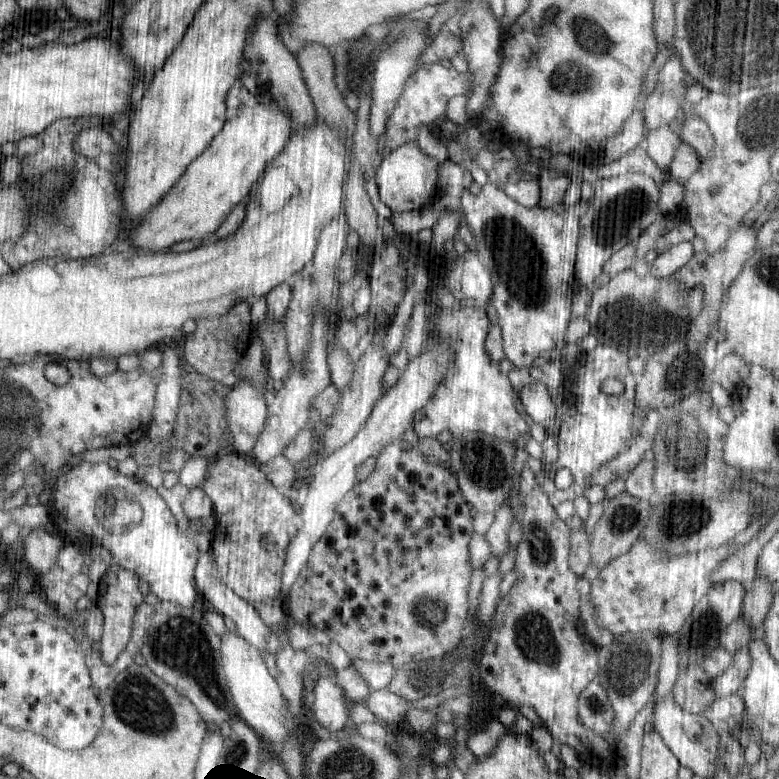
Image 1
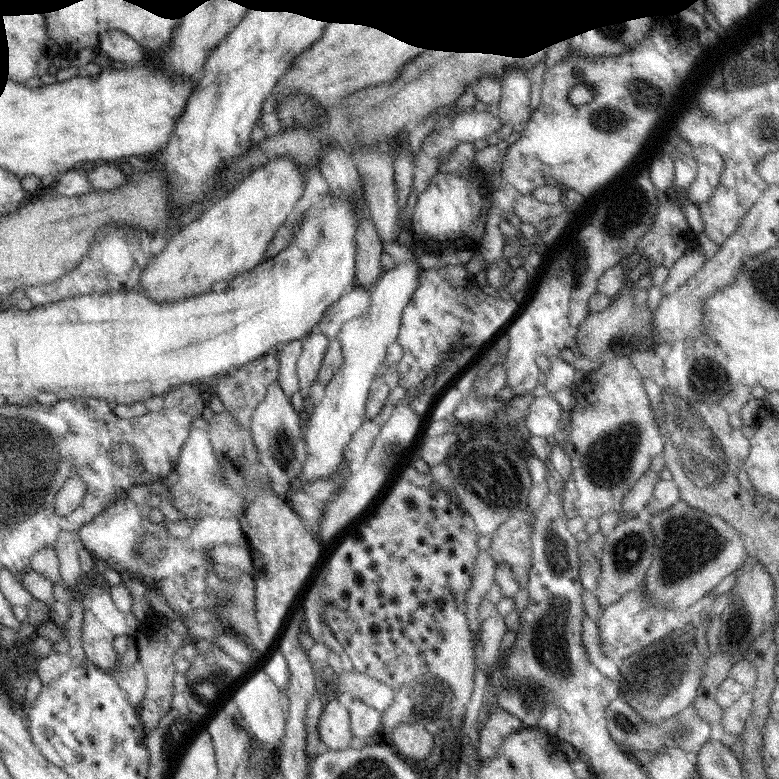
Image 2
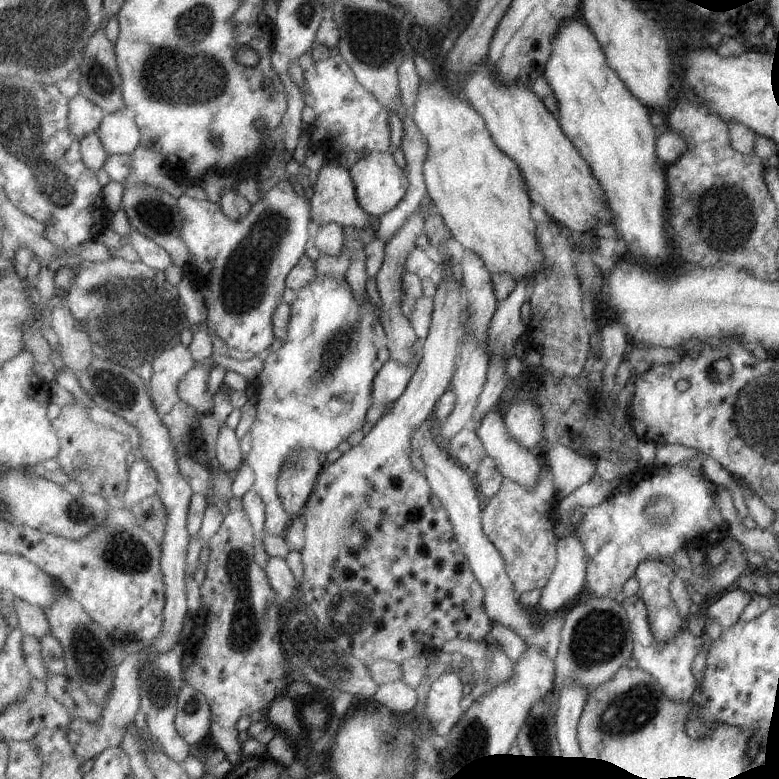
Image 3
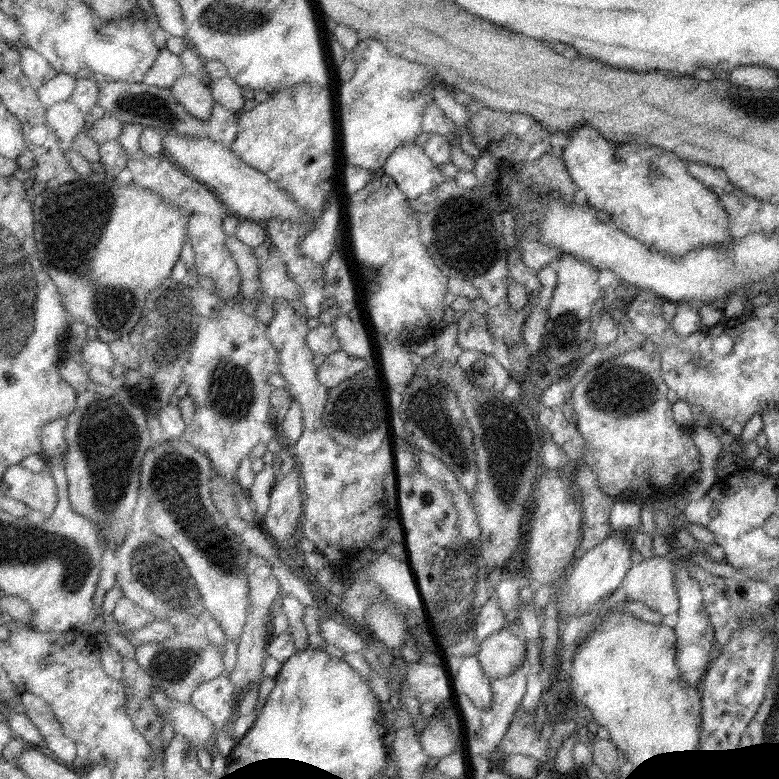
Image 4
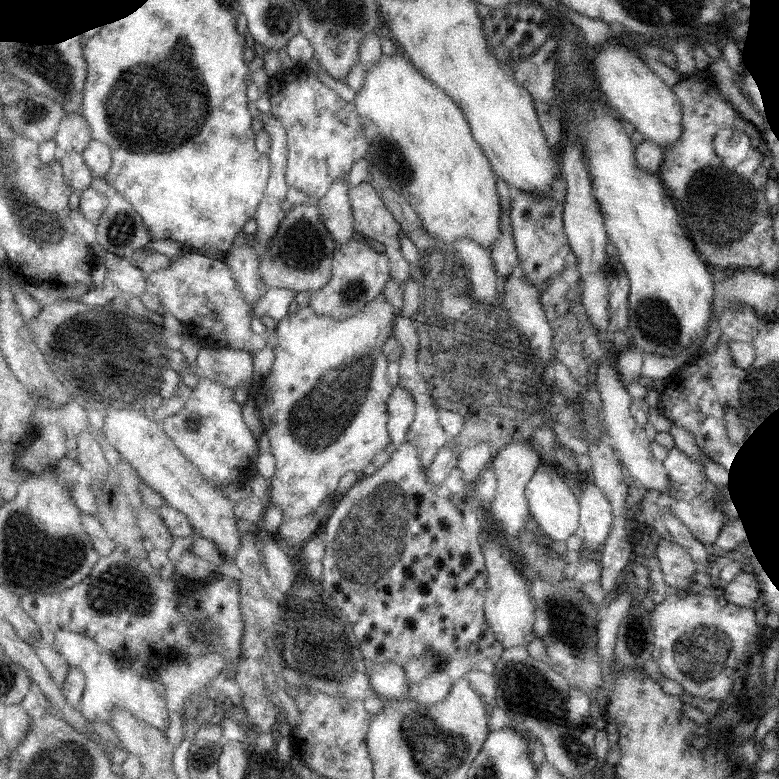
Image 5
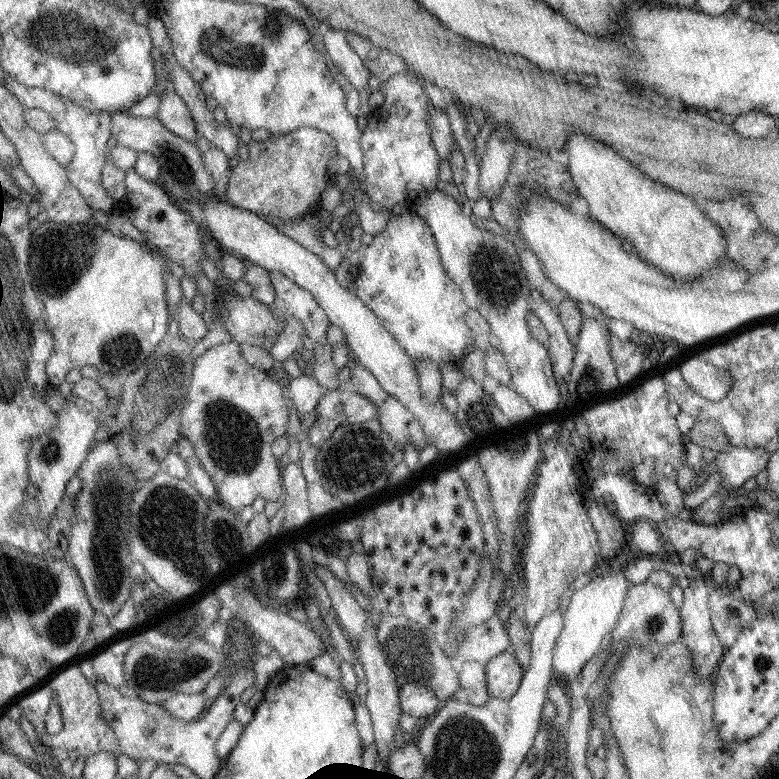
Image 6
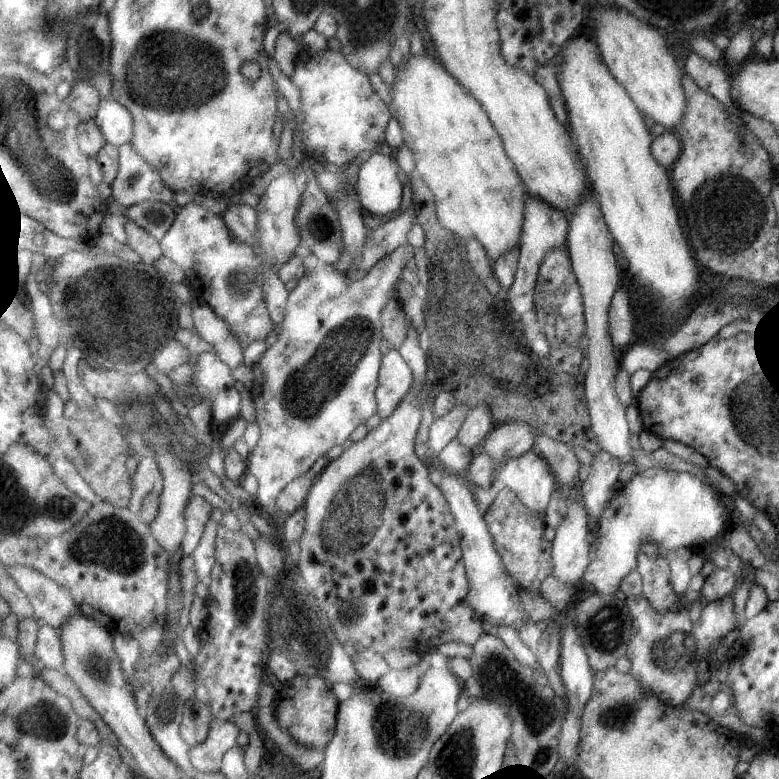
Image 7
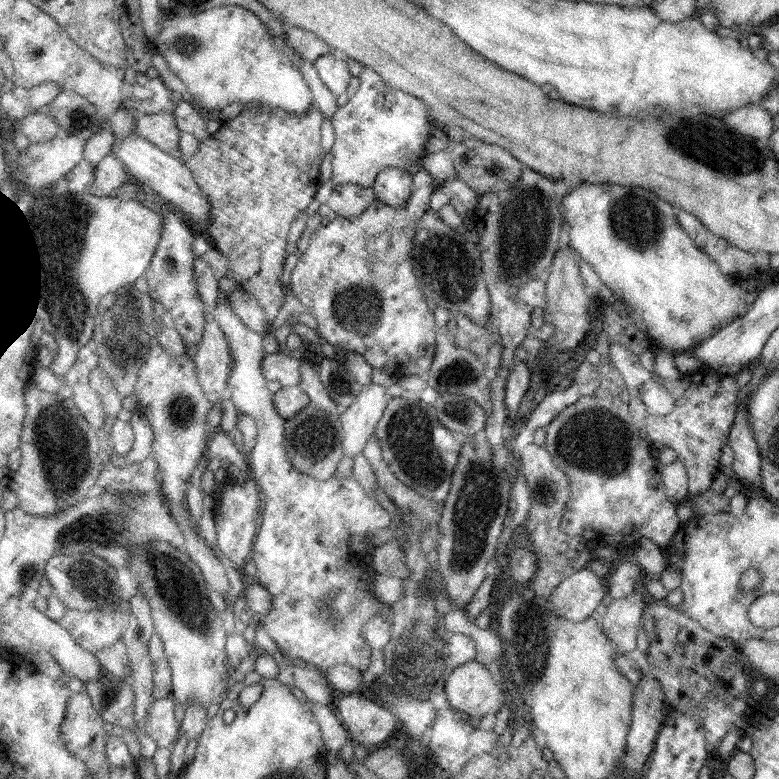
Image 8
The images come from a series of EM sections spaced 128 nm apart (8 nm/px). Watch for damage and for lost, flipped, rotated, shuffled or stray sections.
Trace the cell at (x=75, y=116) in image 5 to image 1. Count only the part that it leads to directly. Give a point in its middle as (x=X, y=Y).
(x=692, y=132)

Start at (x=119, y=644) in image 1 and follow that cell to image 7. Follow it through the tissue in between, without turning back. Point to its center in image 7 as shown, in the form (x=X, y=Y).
(x=655, y=573)

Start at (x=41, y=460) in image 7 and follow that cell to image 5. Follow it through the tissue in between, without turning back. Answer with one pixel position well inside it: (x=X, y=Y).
(x=41, y=546)

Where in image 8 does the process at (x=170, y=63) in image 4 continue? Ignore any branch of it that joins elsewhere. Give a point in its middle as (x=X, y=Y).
(x=163, y=101)

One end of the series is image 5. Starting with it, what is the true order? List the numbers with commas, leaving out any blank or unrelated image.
5, 7, 3, 1, 2, 6, 4, 8

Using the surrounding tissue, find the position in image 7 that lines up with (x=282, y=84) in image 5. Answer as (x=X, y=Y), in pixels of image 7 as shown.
(x=301, y=52)

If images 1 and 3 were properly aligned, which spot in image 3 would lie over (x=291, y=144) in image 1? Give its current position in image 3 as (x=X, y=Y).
(x=487, y=144)

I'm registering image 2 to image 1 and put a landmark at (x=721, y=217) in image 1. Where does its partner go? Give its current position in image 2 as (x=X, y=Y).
(x=724, y=227)

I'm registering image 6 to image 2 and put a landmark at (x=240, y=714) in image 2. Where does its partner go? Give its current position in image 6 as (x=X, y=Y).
(x=591, y=667)

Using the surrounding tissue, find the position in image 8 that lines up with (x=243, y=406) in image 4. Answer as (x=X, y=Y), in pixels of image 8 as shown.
(x=195, y=429)

